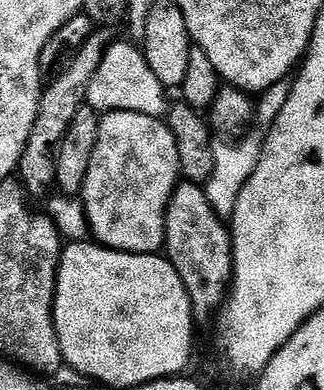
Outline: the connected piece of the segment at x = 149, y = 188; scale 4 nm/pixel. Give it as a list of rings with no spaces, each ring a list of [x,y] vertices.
[[[125,110],[103,115],[98,128],[98,148],[94,148],[94,160],[90,160],[90,172],[86,174],[86,184],[82,191],[91,237],[99,245],[127,254],[163,251],[166,212],[181,178],[178,144],[167,121]]]

